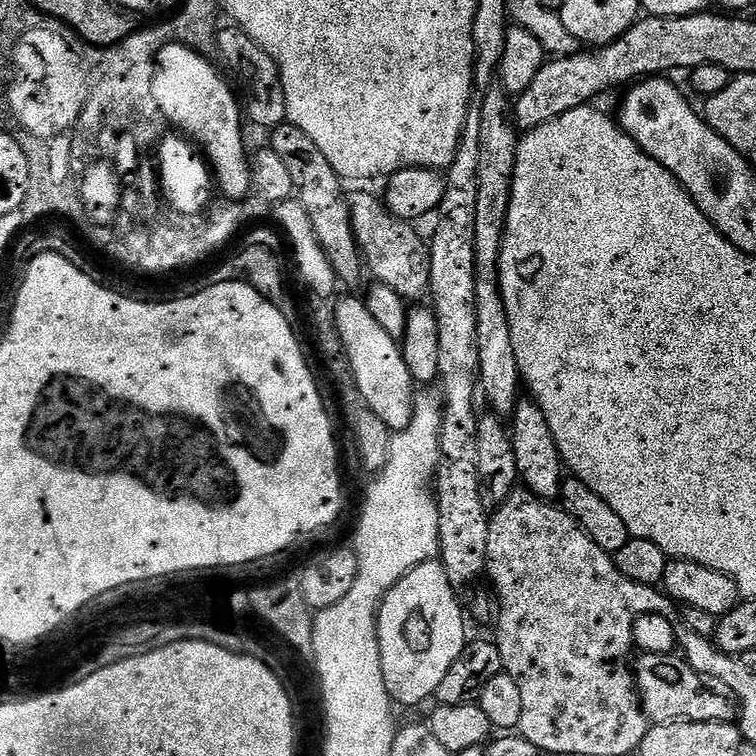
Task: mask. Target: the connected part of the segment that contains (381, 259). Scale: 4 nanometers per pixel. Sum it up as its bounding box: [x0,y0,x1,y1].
[346,192,430,302]

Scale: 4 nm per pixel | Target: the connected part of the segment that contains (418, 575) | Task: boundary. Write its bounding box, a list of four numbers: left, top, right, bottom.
[376,559,470,708]

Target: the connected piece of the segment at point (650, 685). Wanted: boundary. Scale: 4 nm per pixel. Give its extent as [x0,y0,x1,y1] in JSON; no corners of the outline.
[634,654,737,724]

